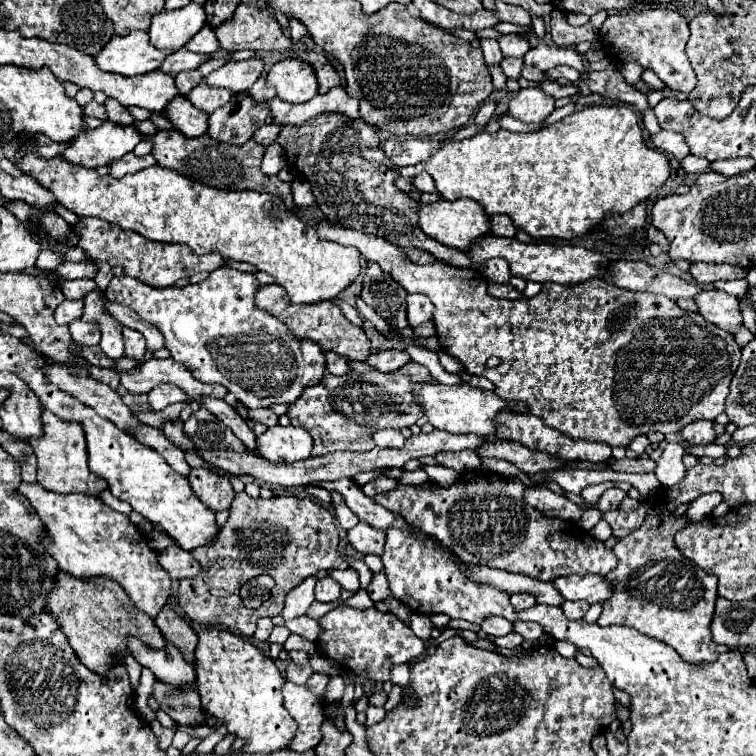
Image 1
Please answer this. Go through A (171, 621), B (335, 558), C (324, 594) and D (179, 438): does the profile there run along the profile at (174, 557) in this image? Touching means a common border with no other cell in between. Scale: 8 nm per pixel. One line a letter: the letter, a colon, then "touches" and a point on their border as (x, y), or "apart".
A: apart
B: touches (199, 565)
C: apart
D: apart

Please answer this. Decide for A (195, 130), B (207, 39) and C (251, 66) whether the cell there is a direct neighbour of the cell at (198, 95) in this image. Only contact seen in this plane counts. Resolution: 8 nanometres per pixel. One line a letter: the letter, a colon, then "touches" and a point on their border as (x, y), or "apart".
A: touches (196, 106)
B: apart
C: touches (217, 87)

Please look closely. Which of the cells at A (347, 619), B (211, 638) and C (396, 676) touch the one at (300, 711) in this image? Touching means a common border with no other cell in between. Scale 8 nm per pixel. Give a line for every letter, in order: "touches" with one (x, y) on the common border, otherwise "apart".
A: apart
B: touches (288, 714)
C: apart

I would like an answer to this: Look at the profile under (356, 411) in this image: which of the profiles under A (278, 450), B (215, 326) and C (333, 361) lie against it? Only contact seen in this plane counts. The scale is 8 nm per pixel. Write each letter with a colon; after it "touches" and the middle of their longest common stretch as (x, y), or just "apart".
A: touches (308, 432)
B: touches (307, 386)
C: touches (337, 374)

